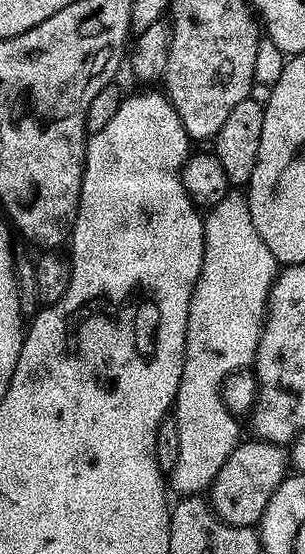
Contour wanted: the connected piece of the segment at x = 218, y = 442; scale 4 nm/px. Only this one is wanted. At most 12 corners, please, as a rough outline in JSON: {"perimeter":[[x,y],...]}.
{"perimeter":[[249,199],[204,216],[168,484],[205,493],[240,442],[253,365],[280,271]]}

